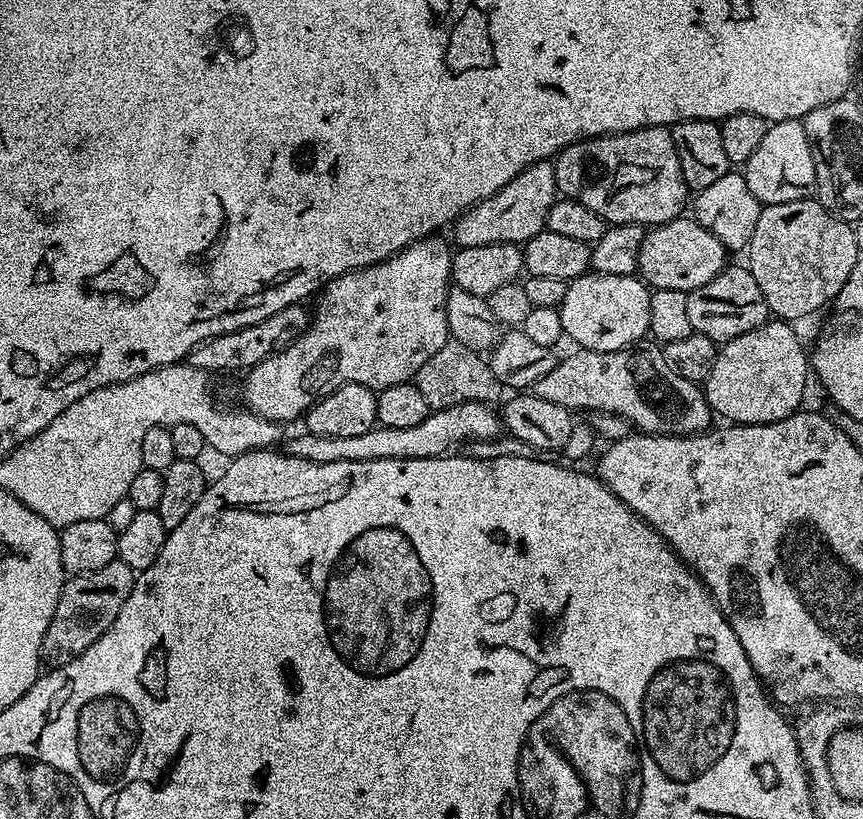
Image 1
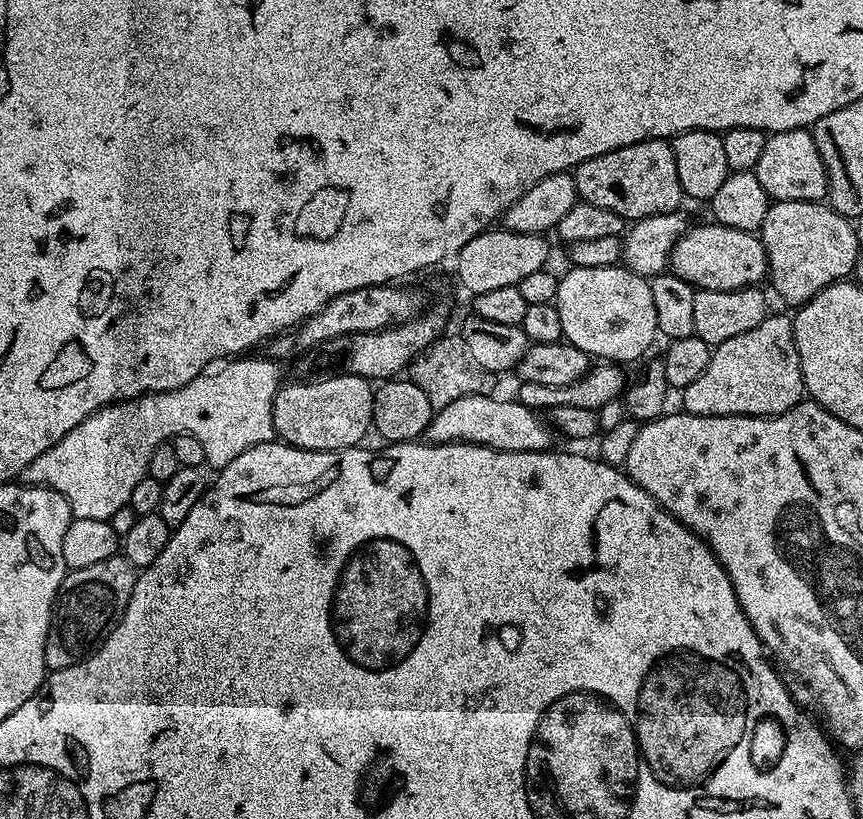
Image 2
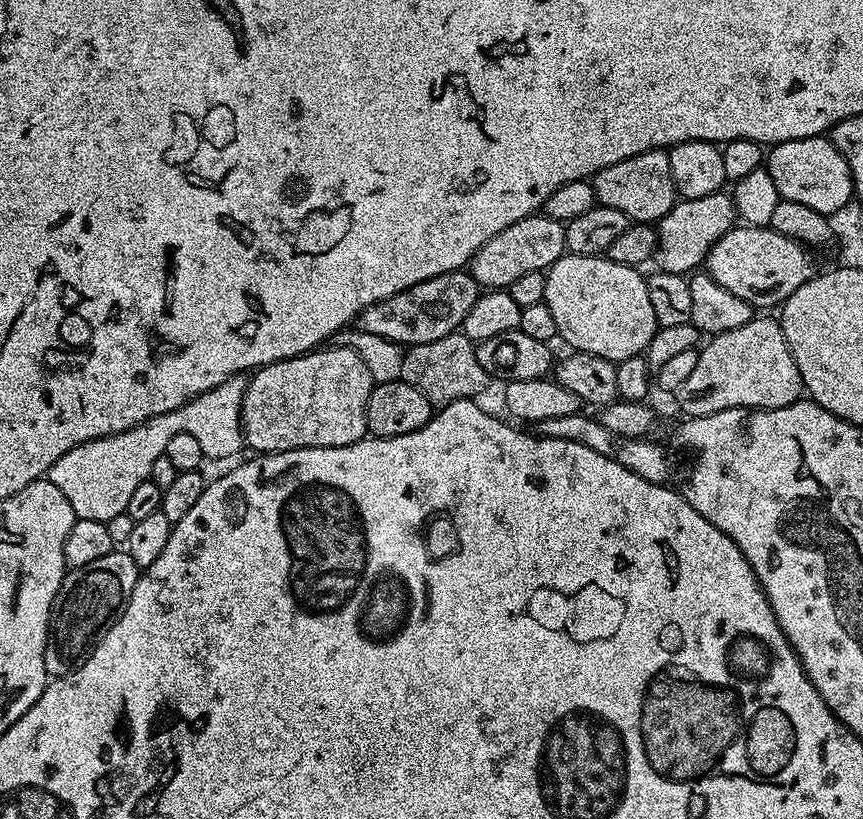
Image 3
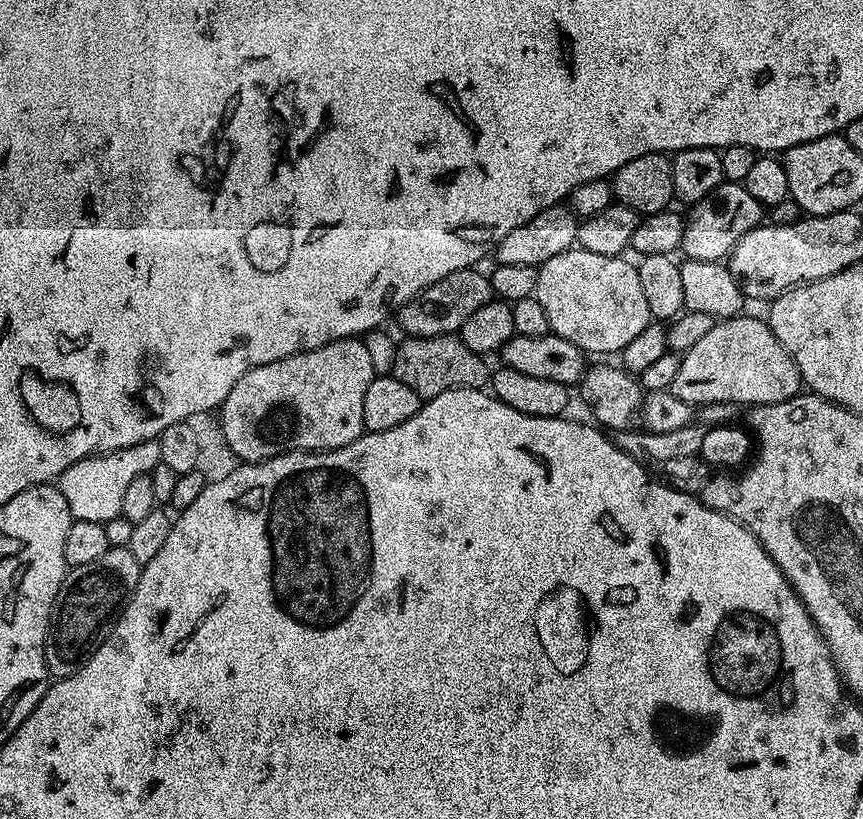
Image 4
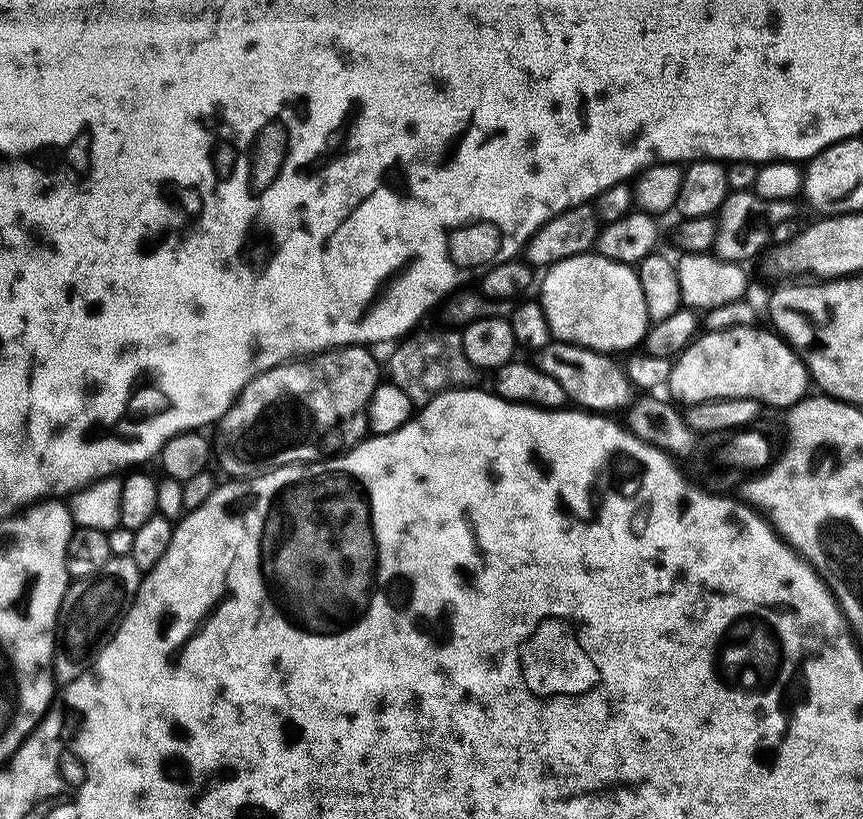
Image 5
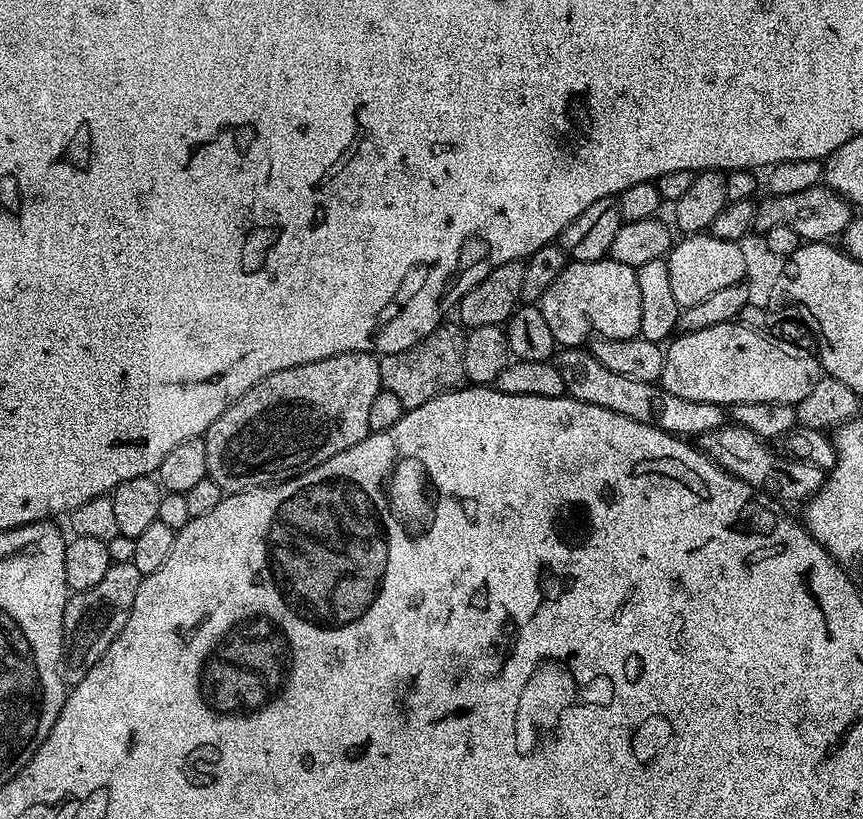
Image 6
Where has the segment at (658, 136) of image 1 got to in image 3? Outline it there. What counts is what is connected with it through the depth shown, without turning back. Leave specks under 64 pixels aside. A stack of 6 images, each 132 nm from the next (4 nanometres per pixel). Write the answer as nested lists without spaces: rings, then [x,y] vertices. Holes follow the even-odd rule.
[[[659,148],[634,158],[626,158],[622,162],[614,162],[614,166],[606,166],[591,177],[590,183],[597,205],[610,206],[610,210],[622,210],[629,221],[641,224],[660,221],[676,205],[678,199],[674,178],[670,174],[670,158],[667,151]]]

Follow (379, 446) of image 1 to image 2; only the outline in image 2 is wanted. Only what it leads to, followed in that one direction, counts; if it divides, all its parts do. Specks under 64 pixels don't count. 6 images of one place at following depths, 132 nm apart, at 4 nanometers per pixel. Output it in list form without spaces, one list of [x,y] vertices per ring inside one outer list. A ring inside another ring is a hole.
[[[496,394],[467,396],[435,409],[426,431],[430,444],[481,444],[507,452],[547,452],[558,440],[551,423],[535,408],[528,408],[519,399],[499,400]]]

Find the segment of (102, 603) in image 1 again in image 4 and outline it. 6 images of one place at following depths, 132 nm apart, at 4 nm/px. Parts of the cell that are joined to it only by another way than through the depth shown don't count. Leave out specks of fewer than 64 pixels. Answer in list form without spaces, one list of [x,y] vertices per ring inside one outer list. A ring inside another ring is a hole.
[[[109,547],[108,552],[98,558],[98,562],[90,562],[90,566],[69,571],[54,605],[54,623],[44,649],[48,671],[53,677],[78,674],[84,663],[100,649],[110,631],[110,625],[136,593],[141,567],[127,548]]]

